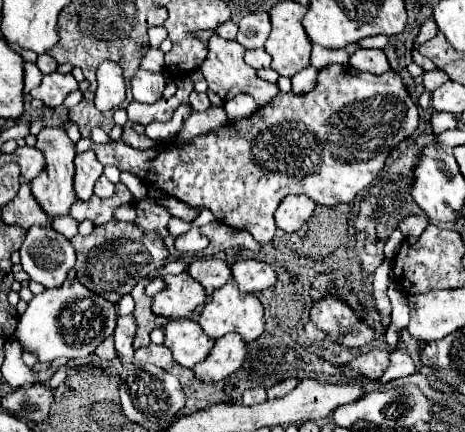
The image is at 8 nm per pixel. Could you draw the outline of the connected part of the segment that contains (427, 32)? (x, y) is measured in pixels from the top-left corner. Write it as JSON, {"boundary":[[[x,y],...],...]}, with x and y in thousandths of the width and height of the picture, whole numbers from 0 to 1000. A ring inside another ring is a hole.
{"boundary":[[[918,44],[918,49],[901,63],[901,81],[897,81],[897,90],[892,90],[892,104],[901,109],[905,100],[914,100],[918,90],[927,90],[927,86],[935,86],[935,81],[940,81],[940,58],[935,58],[931,44]]]}

